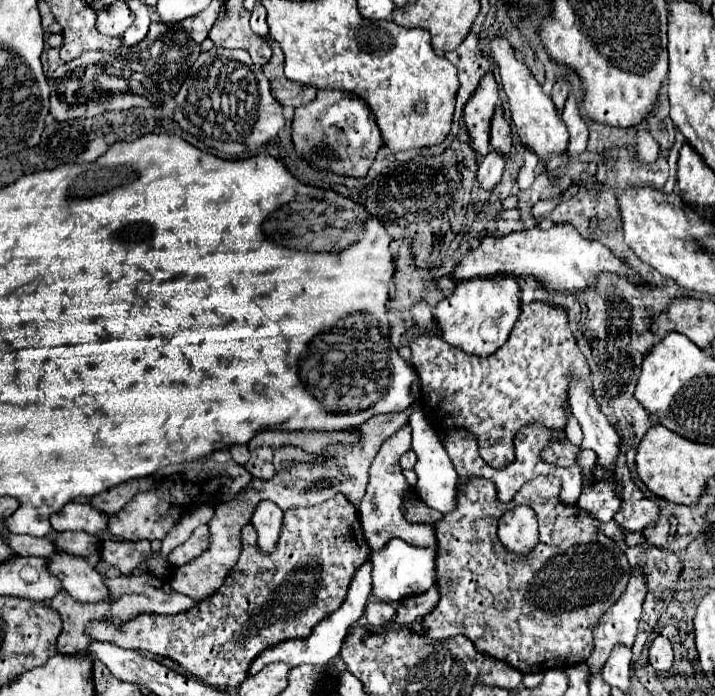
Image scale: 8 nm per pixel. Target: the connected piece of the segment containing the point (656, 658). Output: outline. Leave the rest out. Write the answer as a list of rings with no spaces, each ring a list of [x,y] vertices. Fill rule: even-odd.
[[[658,635],[654,643],[650,645],[650,665],[656,669],[656,673],[666,673],[672,667],[672,645],[664,635]]]

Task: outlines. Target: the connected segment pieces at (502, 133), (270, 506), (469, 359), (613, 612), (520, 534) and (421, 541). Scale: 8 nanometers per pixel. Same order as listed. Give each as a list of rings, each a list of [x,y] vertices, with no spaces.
[[[498,109],[492,117],[492,129],[490,129],[490,143],[494,149],[500,153],[508,155],[512,147],[512,133],[510,133],[510,123],[504,119],[504,111]]]
[[[262,501],[258,503],[252,525],[258,533],[258,549],[260,553],[272,553],[278,545],[280,539],[280,529],[282,529],[282,509],[274,505],[272,501]]]
[[[528,303],[522,307],[518,325],[514,325],[506,345],[490,357],[466,355],[462,349],[448,345],[440,335],[420,335],[412,339],[412,363],[420,377],[422,389],[422,411],[426,421],[436,431],[450,431],[464,427],[478,435],[480,457],[494,469],[502,469],[515,459],[514,435],[520,427],[528,423],[544,423],[552,429],[566,427],[566,401],[568,383],[578,377],[590,385],[590,367],[580,353],[576,339],[566,323],[566,311],[560,307],[550,307],[546,303]]]
[[[634,569],[630,575],[630,583],[626,587],[626,591],[622,593],[622,597],[600,617],[600,623],[594,629],[594,651],[588,659],[590,671],[592,675],[602,671],[602,665],[606,663],[610,651],[614,649],[614,645],[624,643],[624,645],[632,645],[634,637],[636,637],[636,629],[638,629],[638,621],[640,621],[640,613],[642,613],[642,603],[646,597],[646,575],[642,569]]]
[[[514,507],[500,517],[498,537],[508,553],[526,557],[538,545],[538,521],[530,507]]]
[[[404,425],[396,435],[392,435],[388,441],[384,441],[384,445],[380,447],[372,467],[370,467],[370,481],[366,487],[366,493],[360,501],[360,523],[364,529],[364,537],[370,543],[372,551],[384,549],[386,541],[390,539],[404,539],[410,545],[436,545],[436,533],[432,525],[416,525],[416,523],[408,523],[404,519],[404,509],[402,509],[402,499],[404,493],[410,489],[410,485],[406,483],[402,469],[400,469],[400,455],[404,455],[412,445],[412,433],[410,433],[410,425]]]

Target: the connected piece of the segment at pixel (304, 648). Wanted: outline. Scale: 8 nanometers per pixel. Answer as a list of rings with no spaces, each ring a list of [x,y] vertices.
[[[366,561],[358,573],[354,575],[352,583],[350,583],[350,589],[348,589],[348,595],[346,595],[346,601],[334,611],[330,613],[330,617],[326,617],[324,621],[320,621],[310,637],[304,637],[304,639],[290,639],[290,641],[282,641],[282,645],[276,645],[274,649],[266,649],[258,655],[258,659],[254,659],[254,665],[250,665],[250,677],[256,675],[262,667],[266,667],[268,663],[276,663],[276,661],[284,661],[288,663],[290,667],[296,667],[300,663],[316,663],[316,665],[326,665],[330,659],[334,659],[338,653],[340,653],[340,647],[342,647],[342,641],[344,637],[348,635],[348,629],[354,621],[358,621],[364,613],[364,607],[368,603],[368,597],[370,597],[370,561]]]

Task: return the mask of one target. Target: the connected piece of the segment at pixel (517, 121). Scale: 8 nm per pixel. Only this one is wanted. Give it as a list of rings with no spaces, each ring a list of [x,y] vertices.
[[[492,39],[490,47],[492,47],[492,57],[500,67],[502,87],[508,95],[512,123],[516,125],[522,147],[532,149],[538,155],[538,159],[542,159],[544,163],[548,163],[554,155],[566,155],[566,143],[568,143],[566,125],[558,117],[558,111],[556,111],[552,99],[544,95],[544,91],[538,85],[538,81],[534,79],[534,75],[520,61],[520,53],[516,53],[506,39]]]

